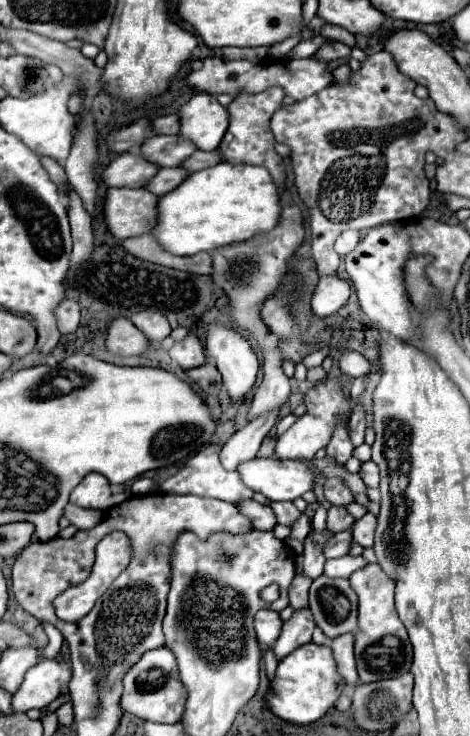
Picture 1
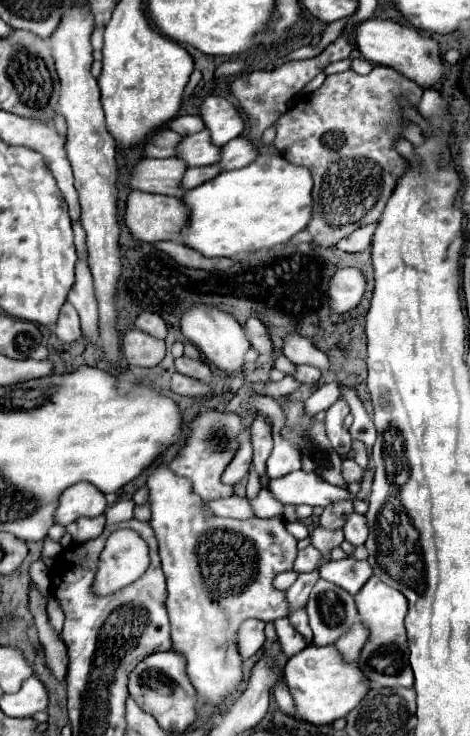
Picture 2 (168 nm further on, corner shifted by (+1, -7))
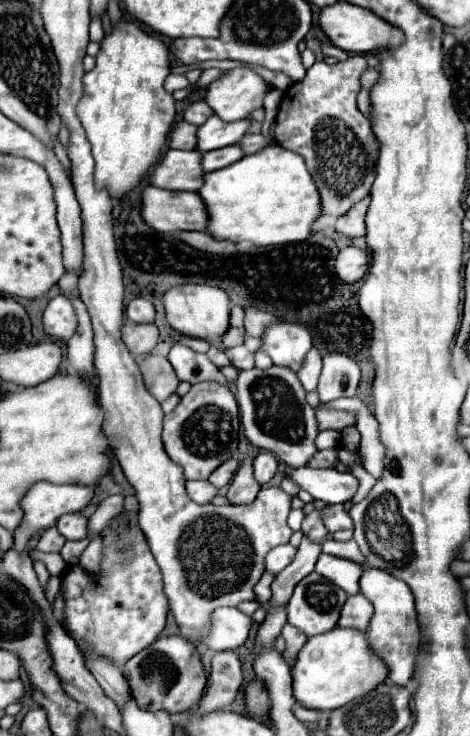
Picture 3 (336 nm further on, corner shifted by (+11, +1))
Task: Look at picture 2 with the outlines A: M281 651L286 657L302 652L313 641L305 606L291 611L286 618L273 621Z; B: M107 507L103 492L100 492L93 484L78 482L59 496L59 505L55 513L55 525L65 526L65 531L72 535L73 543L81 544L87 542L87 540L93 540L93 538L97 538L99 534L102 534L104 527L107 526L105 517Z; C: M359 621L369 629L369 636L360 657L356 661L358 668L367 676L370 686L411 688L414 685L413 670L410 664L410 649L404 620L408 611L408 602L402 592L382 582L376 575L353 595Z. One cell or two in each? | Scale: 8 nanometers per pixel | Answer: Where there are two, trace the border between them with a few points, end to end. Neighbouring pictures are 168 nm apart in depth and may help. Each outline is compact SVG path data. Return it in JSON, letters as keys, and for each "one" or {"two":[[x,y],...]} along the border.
{"A":{"two":[[288,616],[289,623],[305,639],[311,641]]},"B":{"two":[[104,515],[100,514],[94,517],[81,515],[65,526]]},"C":"one"}

